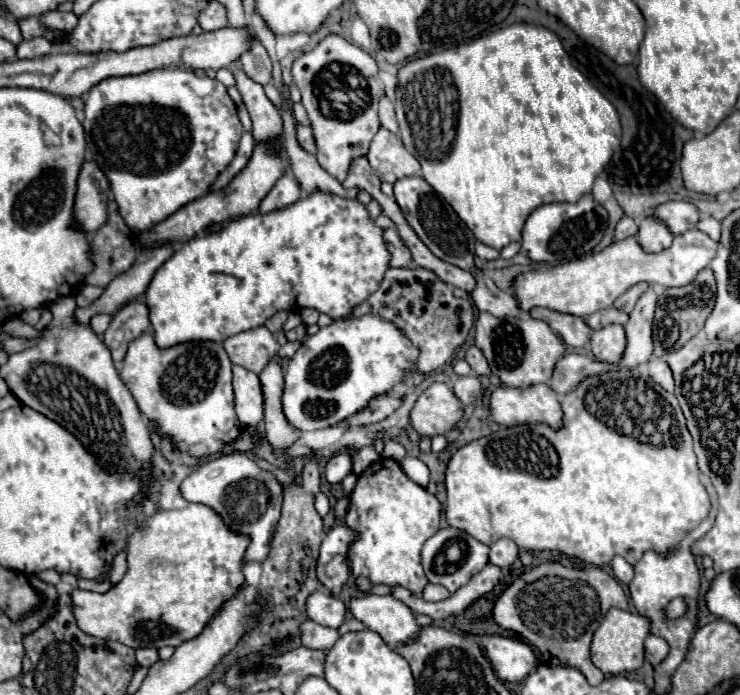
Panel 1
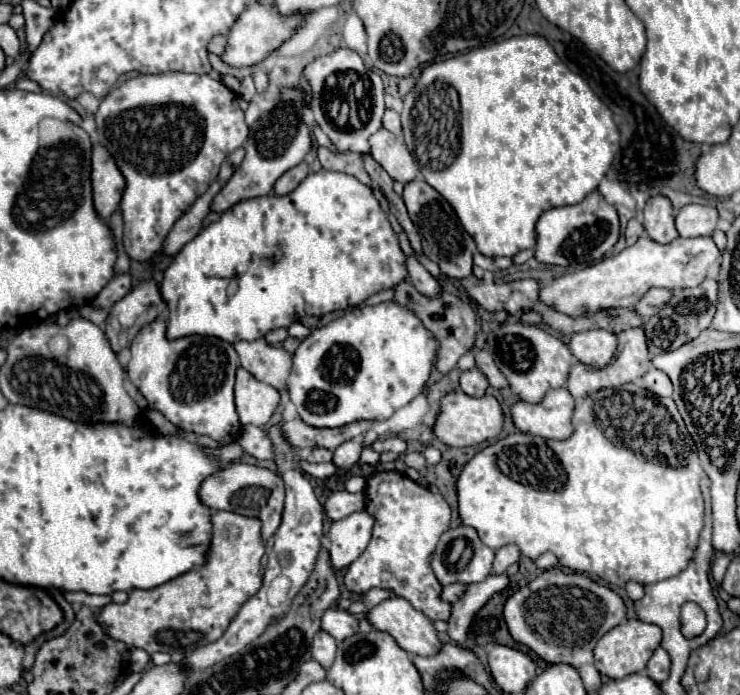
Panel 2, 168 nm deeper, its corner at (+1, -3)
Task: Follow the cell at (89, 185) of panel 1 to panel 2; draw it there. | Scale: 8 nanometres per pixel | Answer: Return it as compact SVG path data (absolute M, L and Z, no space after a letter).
M94 145L92 149L92 197L94 209L100 219L108 219L120 203L124 191L124 177L116 169L116 163L108 155L102 145Z

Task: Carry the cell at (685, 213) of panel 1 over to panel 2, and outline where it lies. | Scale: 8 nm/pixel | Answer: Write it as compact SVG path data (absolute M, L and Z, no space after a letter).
M686 205L676 213L676 229L680 237L700 237L712 235L718 221L718 213L714 207L706 205Z

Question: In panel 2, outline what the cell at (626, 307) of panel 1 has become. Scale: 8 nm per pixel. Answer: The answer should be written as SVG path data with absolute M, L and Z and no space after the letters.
M654 287L654 289L650 289L650 291L632 307L632 311L634 311L636 315L648 319L648 317L656 315L656 311L660 311L660 309L668 303L668 299L670 299L670 291L668 291L668 289L656 289L656 287Z

